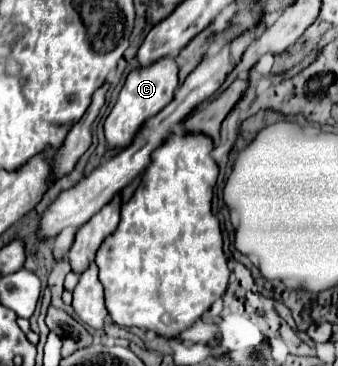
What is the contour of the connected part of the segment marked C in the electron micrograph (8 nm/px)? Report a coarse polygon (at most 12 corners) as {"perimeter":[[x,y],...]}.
{"perimeter":[[178,62],[134,68],[104,124],[110,148],[174,98]]}

